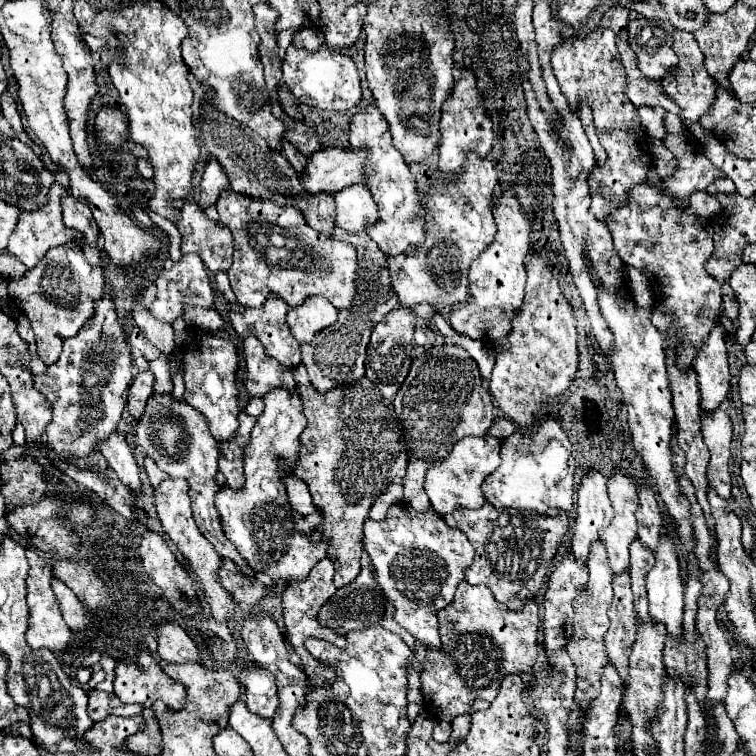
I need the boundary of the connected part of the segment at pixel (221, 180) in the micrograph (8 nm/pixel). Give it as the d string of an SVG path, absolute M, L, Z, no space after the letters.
M211 158L201 174L201 194L199 194L199 206L201 210L213 206L221 194L221 190L227 190L229 182L227 176L223 174L219 162Z

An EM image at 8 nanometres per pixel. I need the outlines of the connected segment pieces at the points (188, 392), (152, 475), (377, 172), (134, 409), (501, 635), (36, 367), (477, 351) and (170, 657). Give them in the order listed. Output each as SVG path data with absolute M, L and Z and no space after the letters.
M203 336L195 344L191 344L185 350L185 402L197 408L205 414L209 430L215 440L225 442L235 436L237 430L237 382L235 382L235 370L237 370L237 350L235 344L221 338L221 336Z
M145 458L144 467L145 470L147 470L151 486L153 486L153 488L157 488L157 486L161 484L161 480L165 478L165 474L163 474L163 472L161 472L161 470L159 470L155 464L153 464L153 460L151 460L151 458Z
M377 106L365 108L351 118L349 142L353 150L365 150L365 188L373 194L379 206L379 220L369 226L367 234L379 244L379 250L391 258L409 252L413 246L421 246L425 240L425 210L421 210L423 194L417 188L415 176L403 160L403 154L393 146L389 126Z
M149 370L135 374L135 380L133 380L133 384L129 388L129 396L127 396L127 410L135 420L141 418L145 402L153 392L153 380L155 378Z
M461 582L455 592L455 600L439 610L439 634L441 634L441 650L427 650L427 658L421 664L421 690L425 698L425 710L433 720L451 722L455 716L469 714L475 700L493 702L497 696L501 678L511 672L533 674L541 646L537 642L539 632L539 606L537 602L527 602L519 612L511 612L499 602L493 600L493 594L487 586L471 586Z
M32 338L31 340L29 341L29 350L31 352L32 359L29 364L29 368L31 372L33 372L35 376L37 376L37 374L43 374L43 370L47 370L47 365L44 364L37 355L37 347L34 338Z
M434 314L431 320L433 320L435 326L439 328L439 332L441 332L445 338L451 340L451 344L463 346L463 350L469 352L469 356L477 362L483 378L489 378L489 376L491 376L491 368L493 368L493 364L495 364L495 352L493 352L491 346L487 346L487 344L481 342L481 340L473 340L473 338L469 338L467 334L455 332L455 330L449 326L449 322L443 320L441 314Z
M161 624L157 630L157 656L165 662L201 662L195 642L175 624Z

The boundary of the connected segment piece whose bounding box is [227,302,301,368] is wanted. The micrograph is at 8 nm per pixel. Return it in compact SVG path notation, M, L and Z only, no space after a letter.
M265 302L261 308L243 308L239 304L229 304L229 322L233 326L233 330L239 336L257 336L267 352L267 356L275 358L279 364L287 366L287 368L295 368L301 364L301 350L299 350L299 342L293 338L285 316L287 316L289 306L285 302Z

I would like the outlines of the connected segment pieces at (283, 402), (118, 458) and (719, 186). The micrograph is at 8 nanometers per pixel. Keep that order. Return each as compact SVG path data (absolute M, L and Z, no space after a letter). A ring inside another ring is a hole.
M271 390L269 394L265 394L263 400L265 400L265 410L257 418L257 424L255 424L253 434L251 434L251 442L245 448L245 480L247 480L245 488L241 488L241 490L221 488L215 496L215 506L221 514L221 524L223 524L227 540L233 542L233 546L247 560L251 570L255 574L267 574L273 582L285 582L287 584L287 582L297 582L299 578L307 578L311 568L321 558L327 556L329 540L321 540L321 542L311 540L315 528L311 528L307 524L307 520L289 506L287 492L285 492L285 486L281 482L281 478L283 478L281 474L285 470L291 470L293 464L297 462L297 452L299 452L297 438L305 430L305 416L301 414L301 400L297 394L291 396L285 390ZM279 458L285 458L287 464L285 466L279 464Z
M113 432L107 440L99 442L99 450L107 458L109 466L115 470L117 478L121 478L121 482L125 486L129 486L133 500L135 500L135 506L137 506L139 492L141 492L139 468L137 468L137 462L133 458L133 452L131 452L129 444L125 442L125 438L119 432Z
M724 178L716 181L713 186L708 186L706 191L709 193L732 194L736 192L736 187L731 180L729 180L728 178Z

